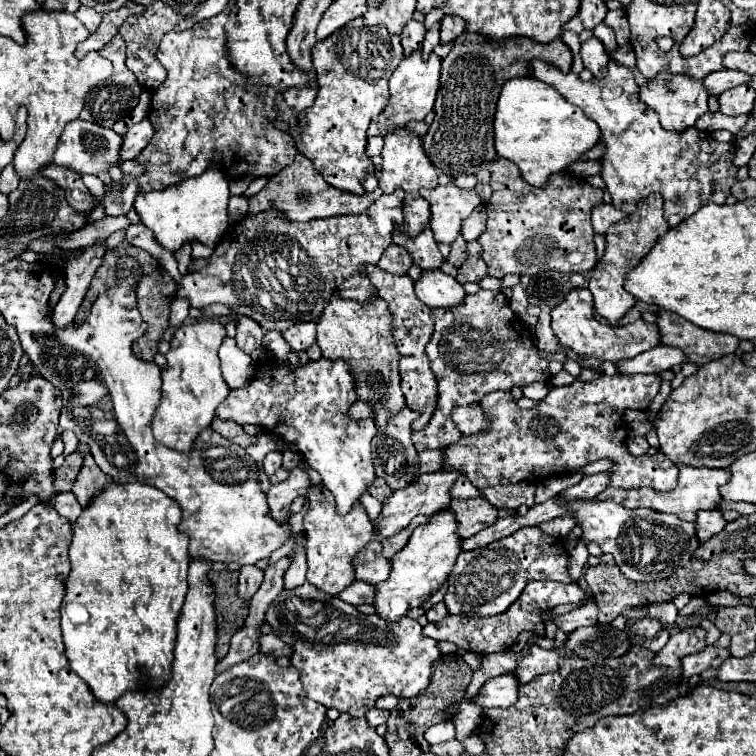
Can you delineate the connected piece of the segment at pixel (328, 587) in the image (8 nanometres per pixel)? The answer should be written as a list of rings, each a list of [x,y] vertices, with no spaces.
[[[322,484],[310,486],[308,492],[310,510],[304,516],[306,530],[306,558],[308,558],[308,574],[306,580],[320,592],[328,596],[340,594],[348,584],[354,582],[354,556],[374,538],[372,522],[366,516],[364,508],[356,508],[348,512],[348,516],[336,514],[334,496]]]

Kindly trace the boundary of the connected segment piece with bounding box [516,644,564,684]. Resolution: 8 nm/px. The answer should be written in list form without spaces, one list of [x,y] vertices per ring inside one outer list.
[[[534,644],[534,646],[530,646],[528,656],[524,656],[520,666],[516,668],[516,676],[524,684],[532,682],[536,676],[556,672],[562,660],[564,660],[562,652],[558,652],[558,650],[544,650],[544,648]]]

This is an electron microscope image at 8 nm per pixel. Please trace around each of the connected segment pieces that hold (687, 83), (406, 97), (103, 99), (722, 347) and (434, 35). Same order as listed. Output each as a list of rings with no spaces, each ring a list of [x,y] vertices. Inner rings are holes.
[[[666,72],[660,74],[656,80],[648,82],[646,88],[640,88],[640,100],[660,116],[664,128],[672,128],[676,132],[694,126],[696,120],[708,112],[708,94],[704,94],[702,82],[696,82],[686,74],[676,74],[670,80],[666,80]]]
[[[420,50],[412,52],[408,58],[400,62],[396,72],[390,76],[390,102],[384,108],[384,112],[378,116],[378,120],[370,122],[368,136],[386,136],[394,132],[396,128],[402,128],[410,120],[424,120],[426,114],[432,110],[436,100],[436,90],[440,86],[440,58],[430,54],[428,60],[422,60]]]
[[[120,34],[114,36],[112,42],[106,44],[106,46],[100,50],[100,56],[104,56],[104,58],[108,58],[108,60],[112,62],[114,72],[112,72],[112,76],[110,76],[108,80],[104,80],[104,82],[98,84],[96,88],[92,88],[92,92],[86,96],[86,100],[84,100],[84,110],[82,110],[80,118],[92,120],[92,122],[96,122],[96,124],[100,124],[100,126],[112,126],[114,122],[122,120],[122,118],[126,116],[126,112],[134,110],[134,106],[138,104],[138,98],[140,98],[140,94],[142,94],[142,86],[138,84],[136,76],[128,70],[124,50],[126,50],[126,46],[124,46],[124,40],[122,40]]]
[[[660,310],[658,312],[660,340],[668,346],[678,346],[686,352],[687,362],[702,366],[712,360],[718,360],[726,354],[732,354],[738,348],[738,338],[732,334],[712,332],[700,328],[682,316]]]
[[[434,24],[434,26],[426,32],[426,36],[424,36],[424,48],[422,48],[424,54],[430,54],[432,48],[438,44],[438,30],[440,30],[440,24]]]

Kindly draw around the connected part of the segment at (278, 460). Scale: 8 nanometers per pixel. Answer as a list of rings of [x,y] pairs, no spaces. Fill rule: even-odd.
[[[278,450],[268,452],[262,464],[264,464],[266,474],[268,474],[268,476],[272,476],[272,474],[274,474],[274,472],[276,472],[276,470],[282,466],[282,452],[278,452]]]

